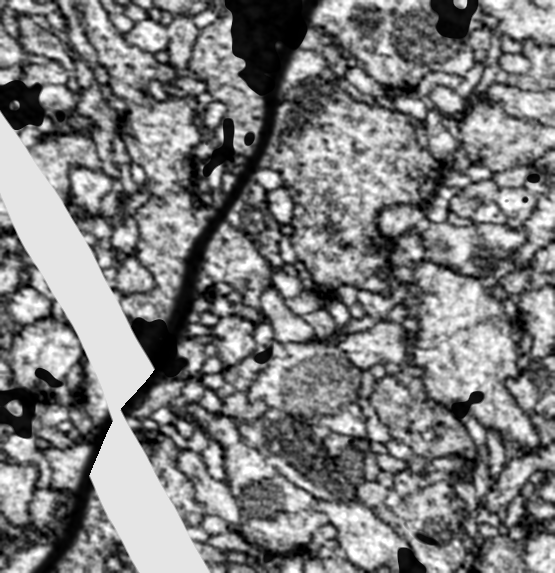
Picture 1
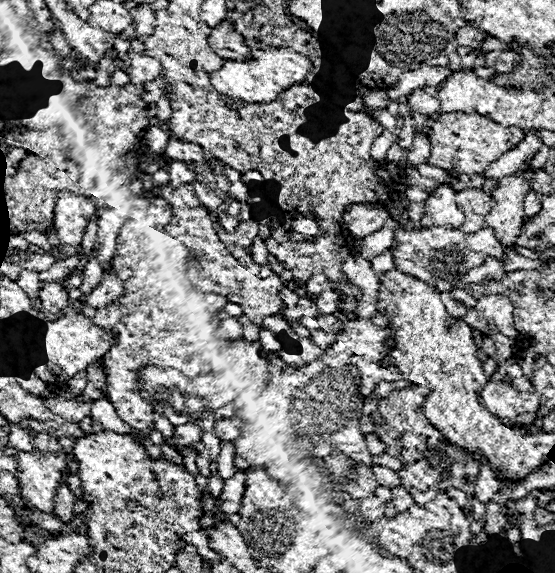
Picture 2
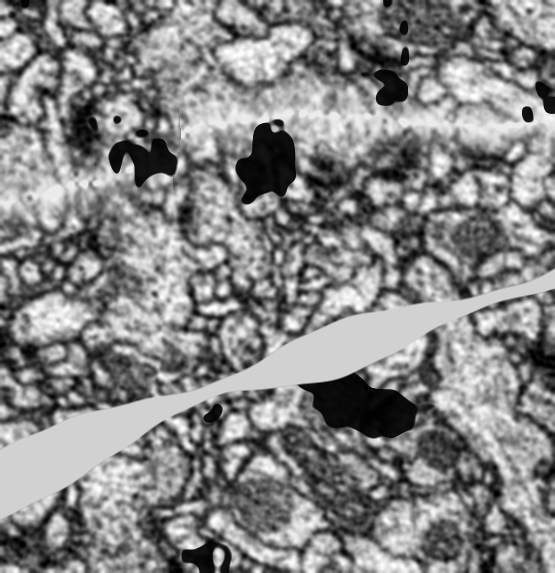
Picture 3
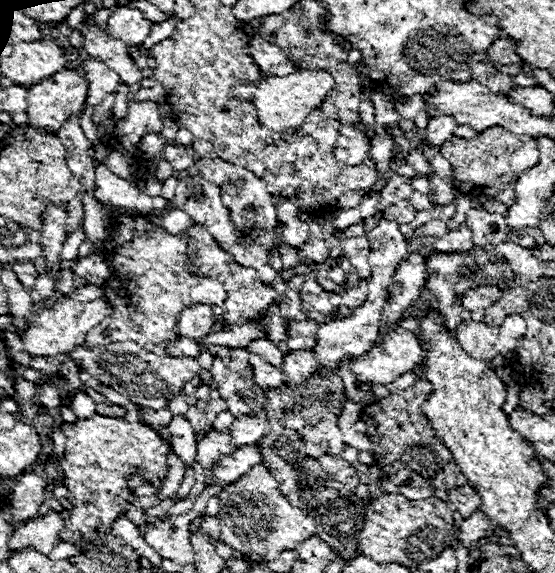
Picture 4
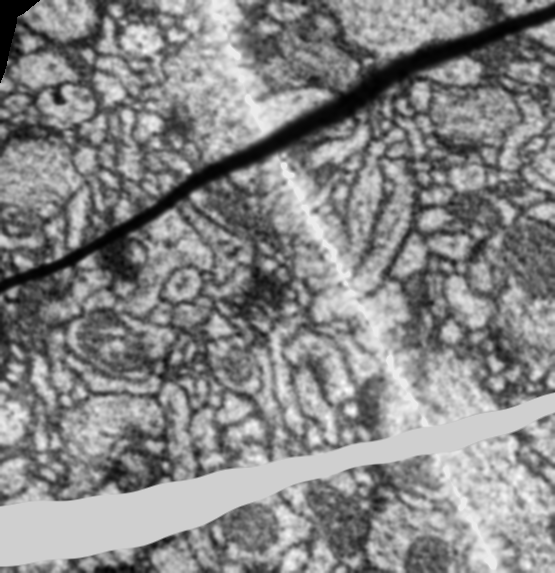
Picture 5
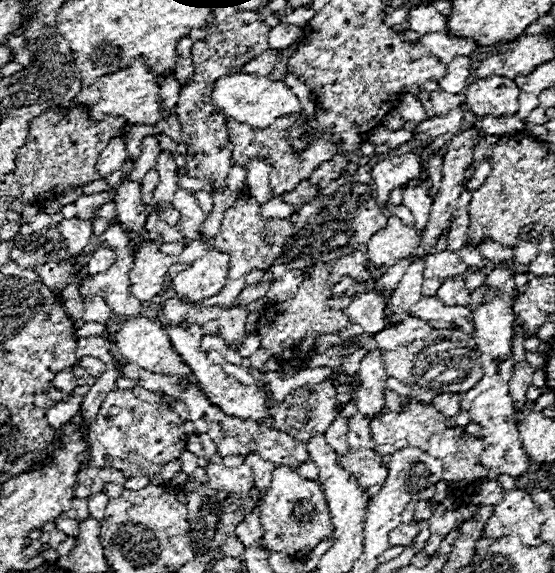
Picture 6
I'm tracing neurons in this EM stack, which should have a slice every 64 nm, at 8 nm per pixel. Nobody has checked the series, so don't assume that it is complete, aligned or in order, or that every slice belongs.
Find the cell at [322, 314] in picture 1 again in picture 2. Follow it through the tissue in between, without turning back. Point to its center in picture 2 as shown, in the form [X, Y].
[324, 339]

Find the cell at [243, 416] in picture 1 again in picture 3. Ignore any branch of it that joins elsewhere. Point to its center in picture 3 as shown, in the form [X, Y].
[235, 428]

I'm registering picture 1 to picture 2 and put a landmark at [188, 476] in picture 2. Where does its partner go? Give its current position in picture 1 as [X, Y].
[170, 438]

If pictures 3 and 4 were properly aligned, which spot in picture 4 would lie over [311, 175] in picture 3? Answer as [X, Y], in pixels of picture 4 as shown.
[310, 219]

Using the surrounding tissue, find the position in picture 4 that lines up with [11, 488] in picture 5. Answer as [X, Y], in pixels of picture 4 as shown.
[19, 517]

